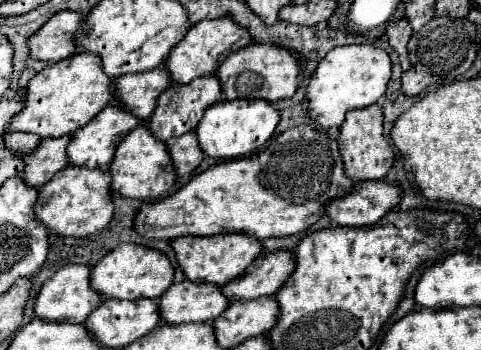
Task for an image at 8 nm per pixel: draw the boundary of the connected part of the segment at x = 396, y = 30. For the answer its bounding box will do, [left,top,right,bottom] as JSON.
[387,18,411,70]

